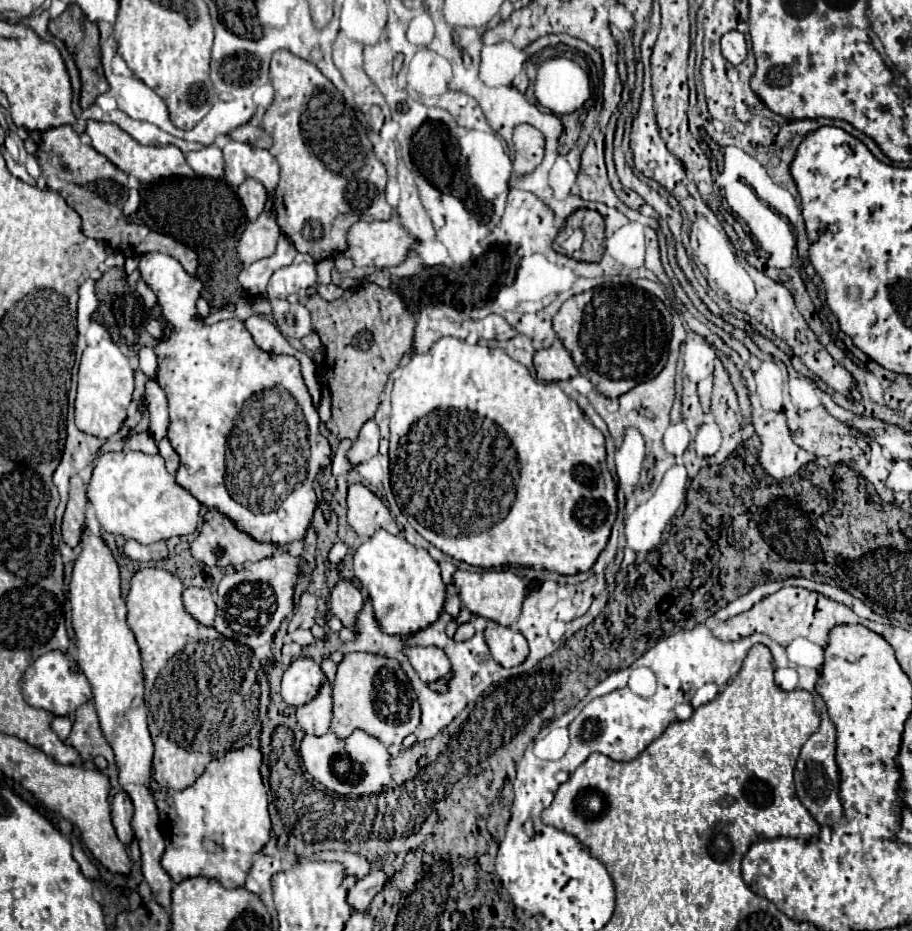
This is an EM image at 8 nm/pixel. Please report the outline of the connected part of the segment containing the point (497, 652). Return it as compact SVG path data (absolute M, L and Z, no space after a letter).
M490 620L486 630L484 630L484 638L486 638L486 644L490 648L492 658L504 668L518 666L528 656L526 638L514 628L506 628L506 626L500 626L500 624Z

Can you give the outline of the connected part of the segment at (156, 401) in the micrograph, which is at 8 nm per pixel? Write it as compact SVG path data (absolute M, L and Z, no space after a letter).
M156 376L154 378L146 378L146 390L144 390L144 398L148 402L148 414L150 414L150 434L152 438L158 442L162 438L166 438L166 430L168 430L168 400L164 390L160 388Z

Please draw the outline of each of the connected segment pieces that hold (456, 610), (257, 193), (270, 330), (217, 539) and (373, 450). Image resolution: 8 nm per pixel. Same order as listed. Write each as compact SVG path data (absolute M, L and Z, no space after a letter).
M450 584L446 588L446 600L444 600L444 612L450 616L450 618L458 618L460 614L460 598L458 598L458 592L454 588L454 584Z
M246 180L240 184L236 193L244 204L248 220L256 220L262 214L266 198L268 198L262 184L258 184L258 180Z
M254 314L254 316L246 318L244 326L262 350L272 352L272 354L290 354L290 356L298 354L298 350L288 344L288 340L278 332L278 328L274 328L274 324L264 320L262 316Z
M210 510L206 516L204 516L204 524L202 524L202 530L198 534L198 538L190 544L190 552L196 560L208 564L208 566L238 566L238 564L244 564L244 562L258 562L262 558L268 558L276 552L276 546L274 544L264 544L264 542L256 542L254 538L246 536L244 532L240 532L230 518L226 518L224 514L216 512L216 510Z
M368 420L362 426L362 430L360 430L356 442L352 444L352 448L346 452L348 462L354 464L354 466L358 466L362 462L368 462L370 458L374 458L378 454L378 442L380 442L378 426L376 426L374 420Z

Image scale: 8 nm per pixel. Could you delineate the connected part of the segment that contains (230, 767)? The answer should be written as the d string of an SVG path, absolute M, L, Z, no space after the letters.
M244 746L212 760L190 788L180 792L154 792L162 822L170 822L170 838L162 856L162 868L174 882L204 876L218 880L224 888L244 886L252 856L266 846L272 828L260 766L260 746Z

